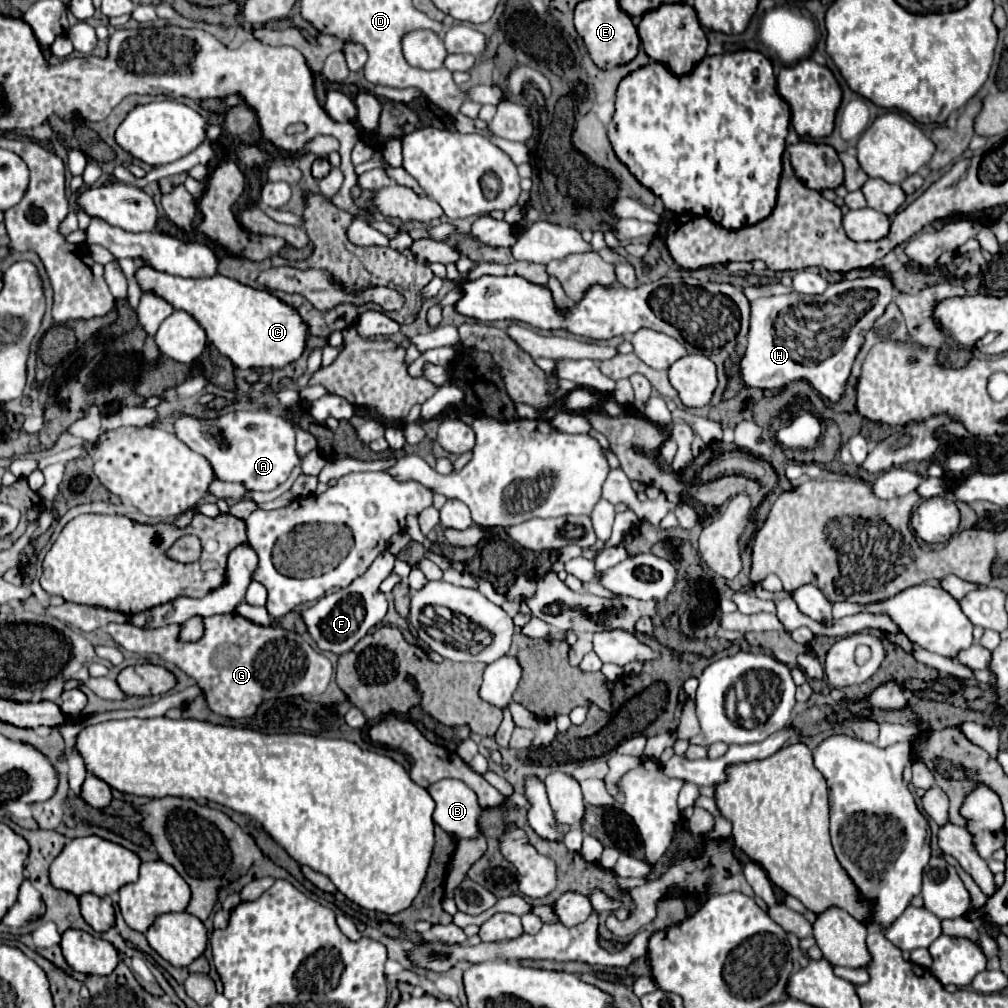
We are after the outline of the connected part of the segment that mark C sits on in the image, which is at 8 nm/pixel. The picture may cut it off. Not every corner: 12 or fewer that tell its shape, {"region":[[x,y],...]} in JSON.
{"region":[[136,270],[244,368],[282,368],[308,328],[266,290],[226,276]]}

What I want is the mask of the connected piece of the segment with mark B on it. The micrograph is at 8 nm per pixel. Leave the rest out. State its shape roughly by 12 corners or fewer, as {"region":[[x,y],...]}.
{"region":[[460,780],[428,792],[432,818],[458,838],[480,834],[476,794]]}

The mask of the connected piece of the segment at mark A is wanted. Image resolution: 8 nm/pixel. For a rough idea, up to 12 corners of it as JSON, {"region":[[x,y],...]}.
{"region":[[174,410],[178,440],[214,478],[268,492],[300,464],[274,412],[198,420]]}

